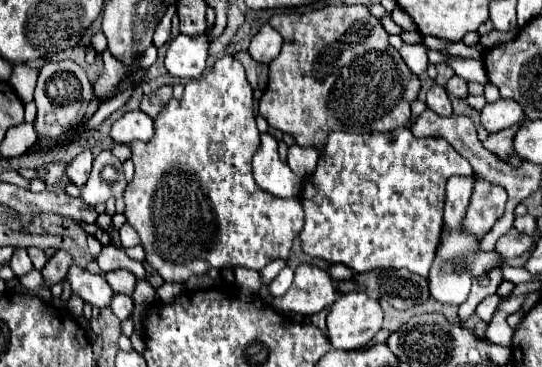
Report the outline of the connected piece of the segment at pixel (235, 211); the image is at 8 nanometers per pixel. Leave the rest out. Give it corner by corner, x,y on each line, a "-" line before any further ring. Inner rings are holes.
221,57
215,61
215,65
197,81
189,81
185,85
183,97
175,99
171,97
165,107
159,111
159,115
153,119
155,125
155,135
149,141
133,141
129,147
133,151
133,165
135,165
135,177
131,181
131,185
125,189
125,215
127,221
137,229
139,237
141,237
141,245
145,247
145,261
157,269
157,273
165,279
165,281
175,281
175,283
183,283
187,281
191,275
205,275
209,267
221,269
221,267
249,267
249,269
263,269
269,261
273,259
287,259
289,251
291,251
291,243
293,239
299,235
299,229
303,227
303,209
299,205
299,199
281,199
275,197
263,189
259,189
259,185
255,185
255,179
251,175
251,157
255,153
255,149
259,147
259,131
255,125
255,111
253,111
253,89
251,85
247,85
247,77
243,73
243,65
235,59
235,57

